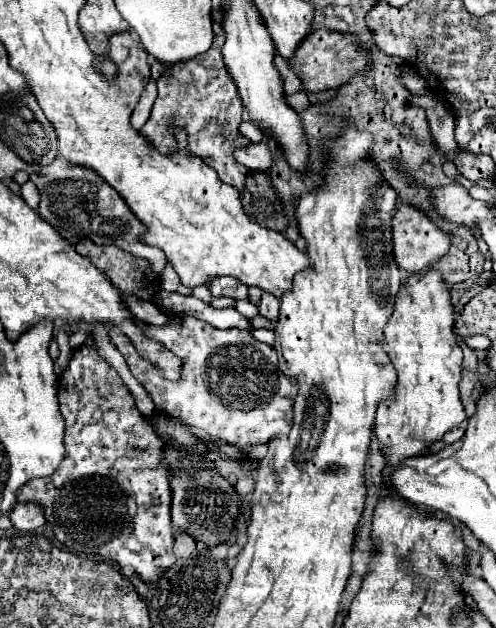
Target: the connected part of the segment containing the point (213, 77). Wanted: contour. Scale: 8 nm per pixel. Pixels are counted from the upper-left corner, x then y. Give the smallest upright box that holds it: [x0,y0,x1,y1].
[142,34,248,188]

